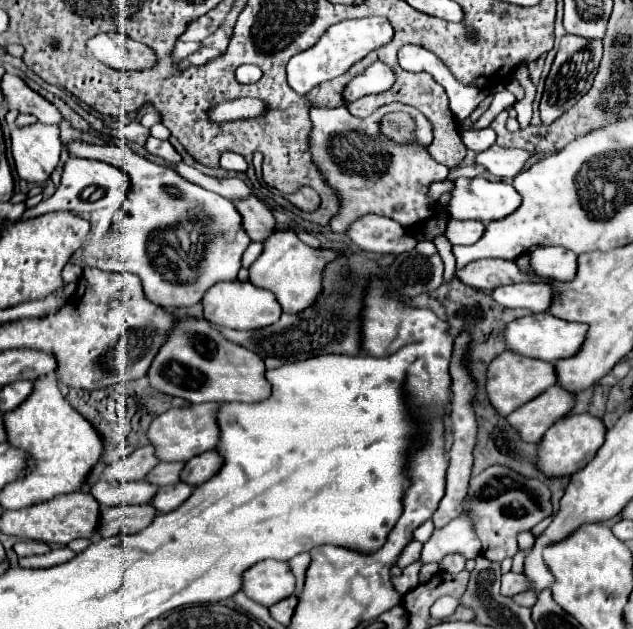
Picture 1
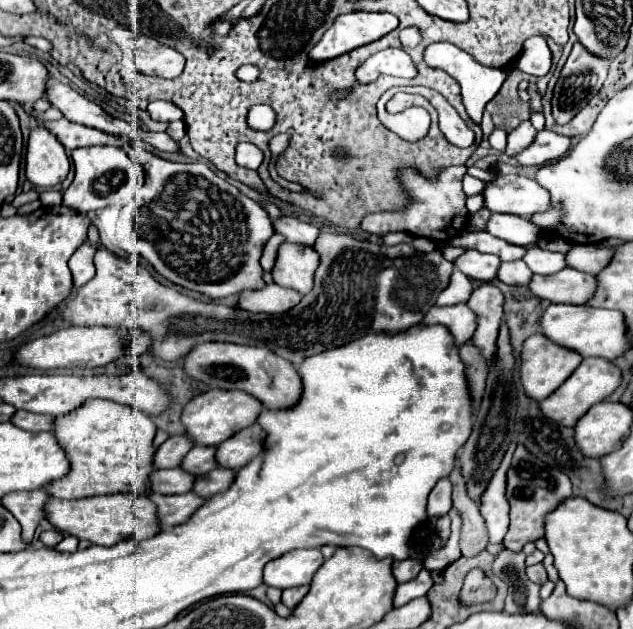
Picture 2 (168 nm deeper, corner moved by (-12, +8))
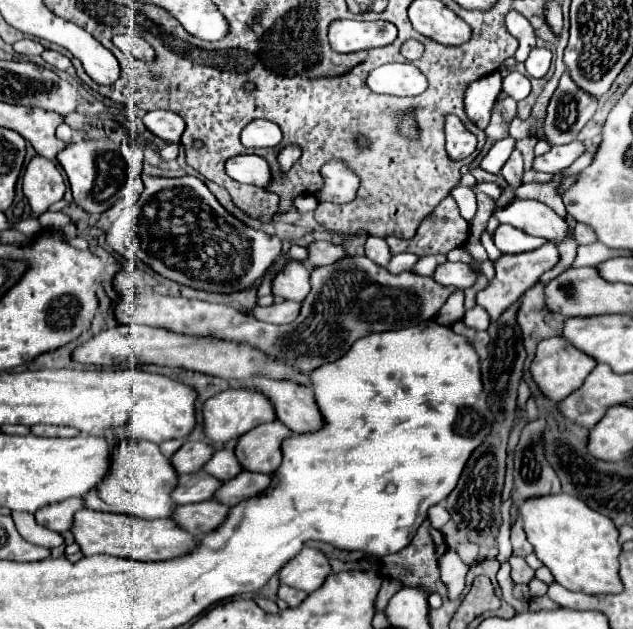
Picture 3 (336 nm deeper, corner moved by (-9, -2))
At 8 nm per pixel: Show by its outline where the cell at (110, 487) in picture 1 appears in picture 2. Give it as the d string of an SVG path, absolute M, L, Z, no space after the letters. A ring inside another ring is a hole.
M182 467L158 469L158 471L152 473L152 477L150 477L152 491L154 491L154 493L162 493L162 495L188 493L188 491L192 491L194 481L196 481L196 475L184 471ZM190 475L192 475L192 479L190 479Z

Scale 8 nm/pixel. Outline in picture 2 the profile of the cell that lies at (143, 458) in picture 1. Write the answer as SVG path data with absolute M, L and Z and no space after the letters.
M176 435L170 437L168 441L164 441L154 457L154 465L156 469L168 469L168 467L178 467L182 465L184 455L194 447L192 439L188 435Z

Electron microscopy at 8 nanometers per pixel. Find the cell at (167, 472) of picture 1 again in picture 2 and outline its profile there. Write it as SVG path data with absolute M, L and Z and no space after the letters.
M196 445L192 449L192 453L188 453L188 457L184 457L182 461L182 467L194 475L204 475L204 473L210 473L212 469L218 467L218 461L216 461L216 447L202 447L202 445Z

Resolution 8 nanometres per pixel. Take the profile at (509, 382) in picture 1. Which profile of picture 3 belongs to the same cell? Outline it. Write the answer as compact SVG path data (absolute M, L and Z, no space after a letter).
M551 337L551 339L543 339L539 341L537 345L537 351L535 351L535 357L531 361L531 367L529 367L529 373L535 381L535 385L539 387L539 391L551 399L551 401L561 401L565 399L573 389L581 387L583 379L589 375L589 371L595 367L595 359L587 357L585 353L577 351L573 345L569 345L565 339L561 337Z

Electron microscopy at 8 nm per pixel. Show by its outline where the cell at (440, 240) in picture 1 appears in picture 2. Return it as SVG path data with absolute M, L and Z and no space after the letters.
M452 273L450 285L440 293L438 297L438 307L450 307L458 303L466 303L468 297L472 295L472 281L464 273Z

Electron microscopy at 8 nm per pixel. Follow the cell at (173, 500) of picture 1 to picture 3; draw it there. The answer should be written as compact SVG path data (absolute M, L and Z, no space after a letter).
M241 471L237 477L233 477L229 481L223 481L221 487L215 491L213 499L227 505L227 507L233 507L239 501L249 499L249 497L257 495L259 491L267 489L267 485L269 485L269 475Z

